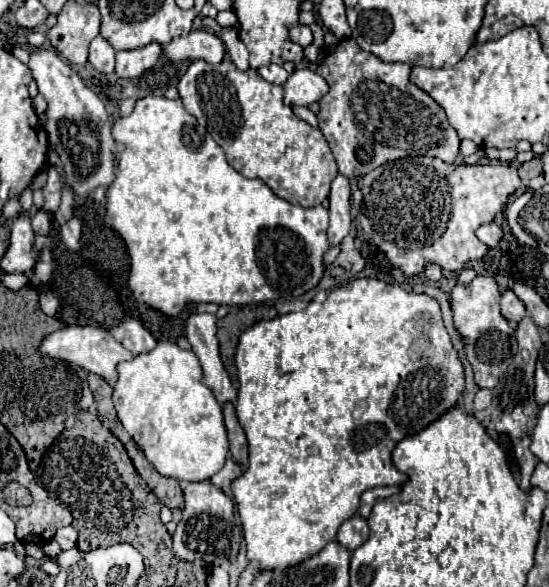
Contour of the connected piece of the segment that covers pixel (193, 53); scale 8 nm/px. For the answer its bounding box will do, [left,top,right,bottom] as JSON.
[162,29,224,63]

